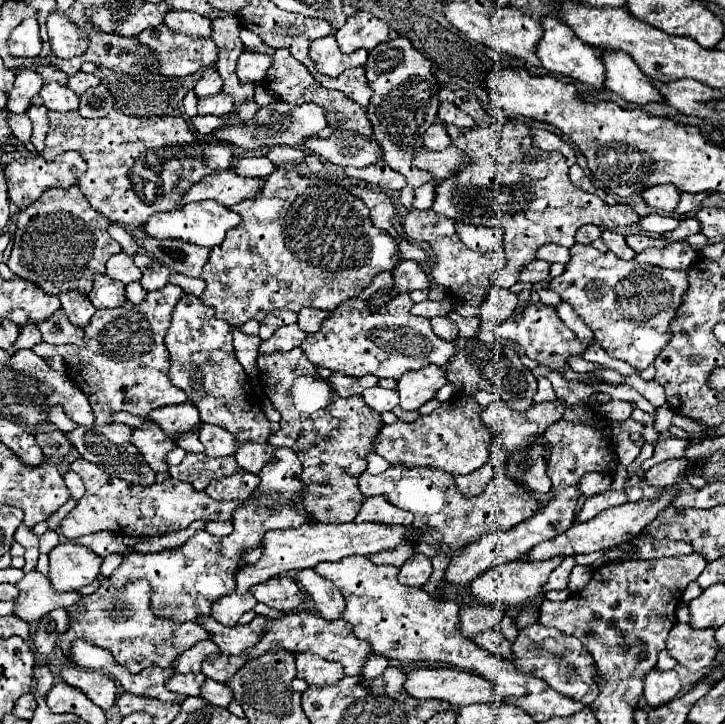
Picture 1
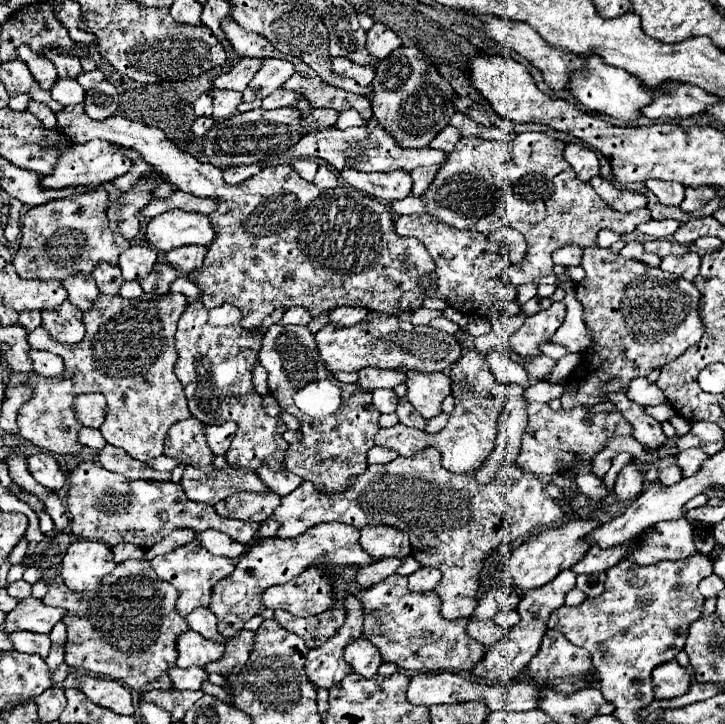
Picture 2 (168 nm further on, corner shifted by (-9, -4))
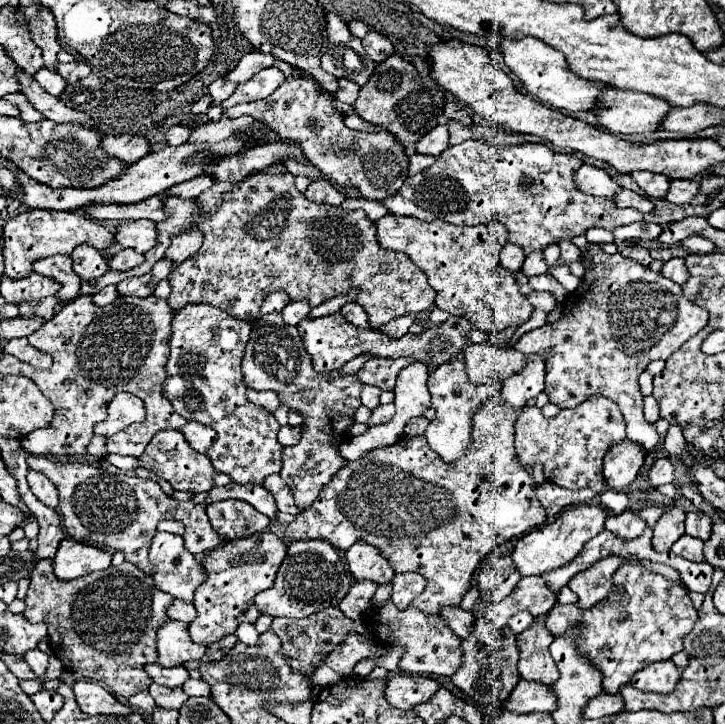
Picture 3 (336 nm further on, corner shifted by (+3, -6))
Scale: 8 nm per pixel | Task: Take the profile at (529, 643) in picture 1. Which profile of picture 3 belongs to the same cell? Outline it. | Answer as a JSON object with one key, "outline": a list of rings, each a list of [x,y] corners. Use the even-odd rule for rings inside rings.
{"outline":[[[518,612],[518,614],[514,614],[512,618],[510,618],[510,628],[512,628],[513,632],[519,634],[523,632],[530,626],[530,616],[532,614],[528,614],[528,612]]]}

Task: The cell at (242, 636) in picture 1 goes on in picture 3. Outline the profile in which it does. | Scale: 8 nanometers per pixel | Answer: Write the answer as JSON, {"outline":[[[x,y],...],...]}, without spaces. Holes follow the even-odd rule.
{"outline":[[[174,600],[174,604],[168,608],[168,618],[170,620],[180,620],[184,624],[190,624],[196,618],[194,604],[184,602],[184,600]]]}

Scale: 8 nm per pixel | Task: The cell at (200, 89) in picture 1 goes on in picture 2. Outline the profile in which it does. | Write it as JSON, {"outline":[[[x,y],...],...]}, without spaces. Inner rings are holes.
{"outline":[[[242,58],[230,72],[222,74],[220,78],[214,80],[214,86],[216,88],[222,88],[222,90],[246,90],[248,82],[254,78],[254,74],[262,68],[262,58]]]}

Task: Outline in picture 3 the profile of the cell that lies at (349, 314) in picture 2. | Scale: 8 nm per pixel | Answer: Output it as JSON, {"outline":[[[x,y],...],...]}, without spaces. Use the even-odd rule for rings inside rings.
{"outline":[[[352,302],[352,304],[342,306],[340,314],[344,316],[344,320],[346,320],[346,322],[350,322],[350,324],[354,324],[354,326],[360,326],[360,328],[370,326],[370,324],[368,324],[368,316],[366,316],[364,308],[362,308],[362,306],[358,306],[358,304],[354,304],[354,302]]]}

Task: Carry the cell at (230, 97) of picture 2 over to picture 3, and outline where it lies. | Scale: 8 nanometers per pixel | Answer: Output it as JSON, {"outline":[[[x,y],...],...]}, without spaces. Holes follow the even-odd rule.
{"outline":[[[224,78],[214,80],[214,82],[208,86],[208,94],[210,94],[210,98],[212,98],[212,106],[220,106],[226,98],[230,98],[232,92],[234,92],[234,88],[236,88],[236,84],[226,82]]]}

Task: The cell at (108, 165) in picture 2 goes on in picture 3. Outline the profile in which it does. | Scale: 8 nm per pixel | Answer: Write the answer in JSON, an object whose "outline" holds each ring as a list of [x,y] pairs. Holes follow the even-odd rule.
{"outline":[[[120,134],[120,138],[104,136],[100,146],[108,154],[108,158],[116,158],[122,164],[132,164],[132,162],[140,160],[142,156],[146,156],[146,152],[150,150],[148,140],[144,136],[136,136],[136,134]]]}

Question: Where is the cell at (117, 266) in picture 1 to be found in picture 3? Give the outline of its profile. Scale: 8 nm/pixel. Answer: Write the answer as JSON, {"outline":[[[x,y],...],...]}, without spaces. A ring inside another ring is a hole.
{"outline":[[[122,250],[122,252],[116,254],[116,258],[112,258],[110,268],[122,272],[122,270],[130,270],[130,268],[140,266],[142,262],[144,262],[144,256],[138,254],[136,250]]]}

